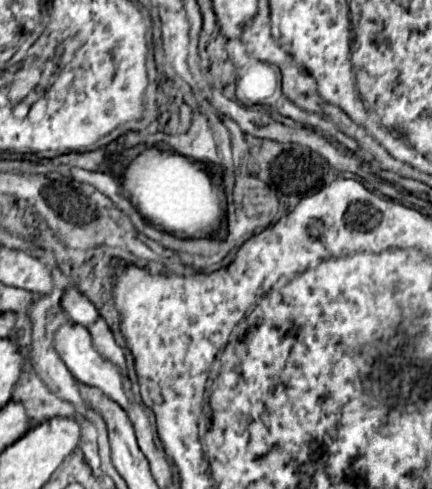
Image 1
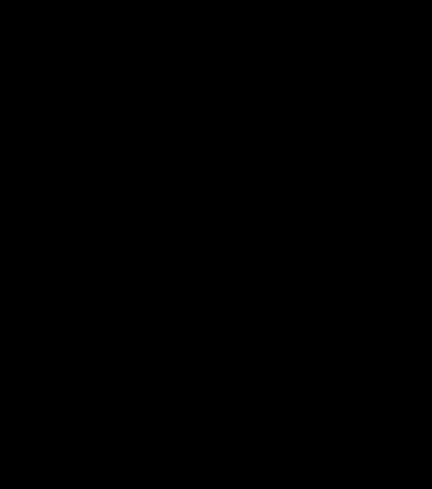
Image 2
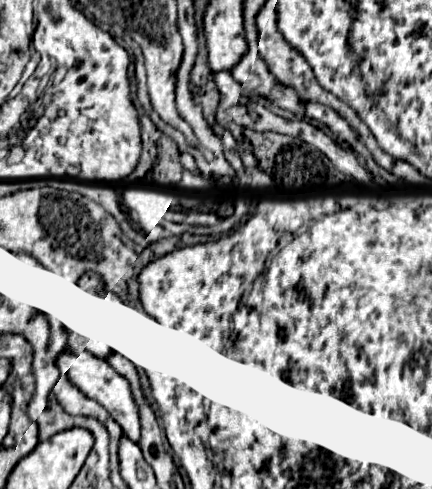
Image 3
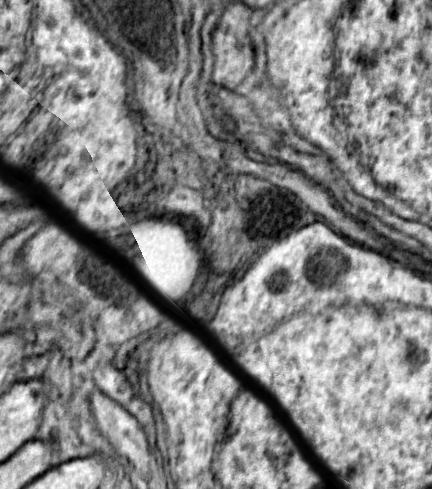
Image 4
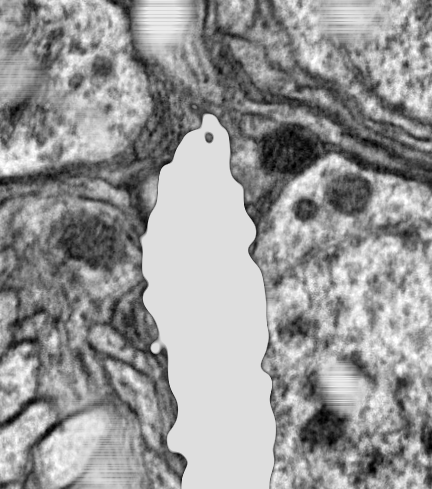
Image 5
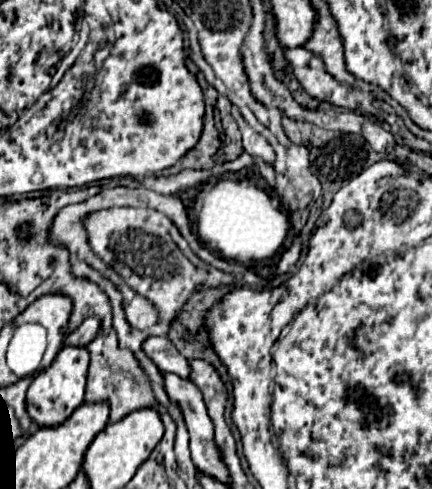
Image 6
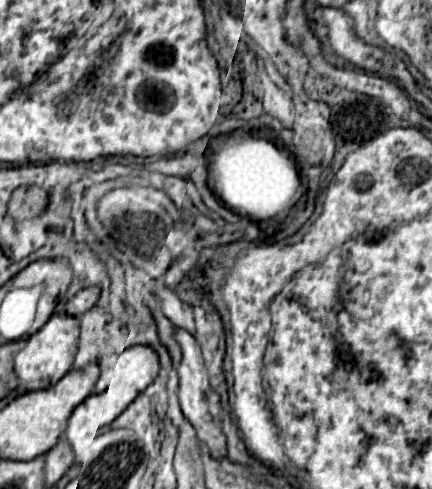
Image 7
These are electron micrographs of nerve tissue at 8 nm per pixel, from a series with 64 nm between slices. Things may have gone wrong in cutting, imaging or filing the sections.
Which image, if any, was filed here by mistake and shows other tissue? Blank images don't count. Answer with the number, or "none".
none

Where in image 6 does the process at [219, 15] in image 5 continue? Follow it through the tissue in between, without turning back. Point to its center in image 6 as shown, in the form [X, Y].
[295, 15]

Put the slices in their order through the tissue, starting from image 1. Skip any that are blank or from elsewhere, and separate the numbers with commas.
1, 3, 4, 5, 6, 7

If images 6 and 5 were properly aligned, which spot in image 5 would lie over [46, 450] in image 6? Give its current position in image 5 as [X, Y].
[2, 444]

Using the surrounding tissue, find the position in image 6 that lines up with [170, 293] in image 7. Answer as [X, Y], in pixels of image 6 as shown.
[174, 349]

